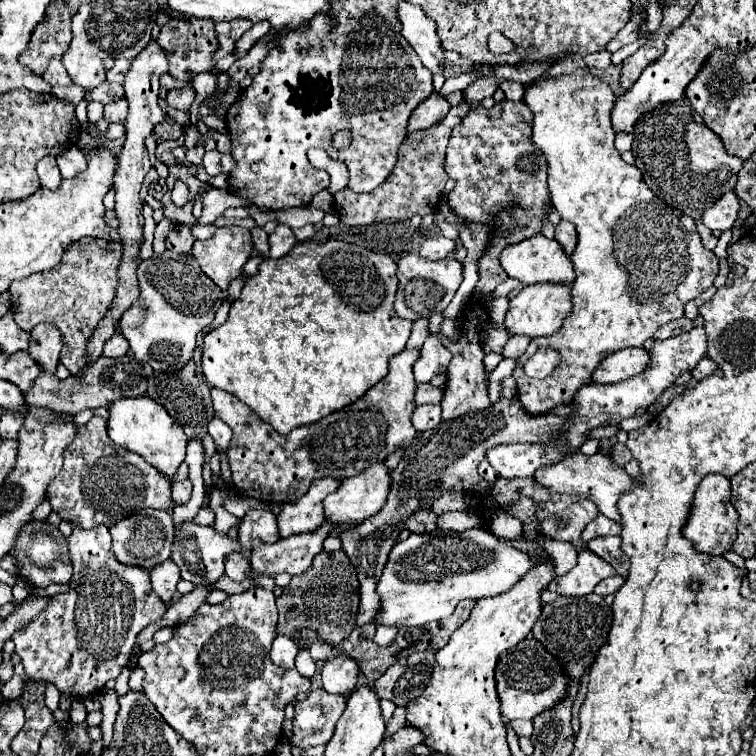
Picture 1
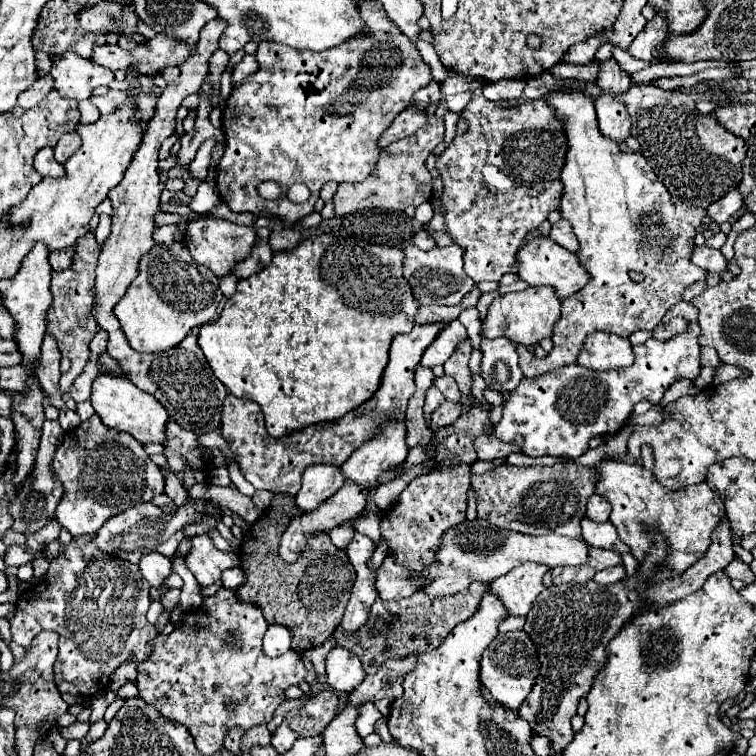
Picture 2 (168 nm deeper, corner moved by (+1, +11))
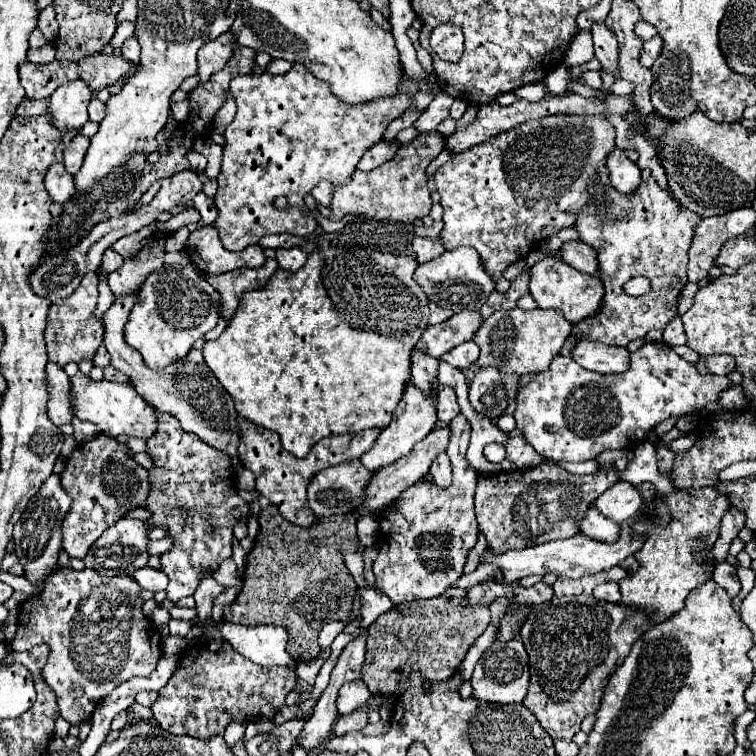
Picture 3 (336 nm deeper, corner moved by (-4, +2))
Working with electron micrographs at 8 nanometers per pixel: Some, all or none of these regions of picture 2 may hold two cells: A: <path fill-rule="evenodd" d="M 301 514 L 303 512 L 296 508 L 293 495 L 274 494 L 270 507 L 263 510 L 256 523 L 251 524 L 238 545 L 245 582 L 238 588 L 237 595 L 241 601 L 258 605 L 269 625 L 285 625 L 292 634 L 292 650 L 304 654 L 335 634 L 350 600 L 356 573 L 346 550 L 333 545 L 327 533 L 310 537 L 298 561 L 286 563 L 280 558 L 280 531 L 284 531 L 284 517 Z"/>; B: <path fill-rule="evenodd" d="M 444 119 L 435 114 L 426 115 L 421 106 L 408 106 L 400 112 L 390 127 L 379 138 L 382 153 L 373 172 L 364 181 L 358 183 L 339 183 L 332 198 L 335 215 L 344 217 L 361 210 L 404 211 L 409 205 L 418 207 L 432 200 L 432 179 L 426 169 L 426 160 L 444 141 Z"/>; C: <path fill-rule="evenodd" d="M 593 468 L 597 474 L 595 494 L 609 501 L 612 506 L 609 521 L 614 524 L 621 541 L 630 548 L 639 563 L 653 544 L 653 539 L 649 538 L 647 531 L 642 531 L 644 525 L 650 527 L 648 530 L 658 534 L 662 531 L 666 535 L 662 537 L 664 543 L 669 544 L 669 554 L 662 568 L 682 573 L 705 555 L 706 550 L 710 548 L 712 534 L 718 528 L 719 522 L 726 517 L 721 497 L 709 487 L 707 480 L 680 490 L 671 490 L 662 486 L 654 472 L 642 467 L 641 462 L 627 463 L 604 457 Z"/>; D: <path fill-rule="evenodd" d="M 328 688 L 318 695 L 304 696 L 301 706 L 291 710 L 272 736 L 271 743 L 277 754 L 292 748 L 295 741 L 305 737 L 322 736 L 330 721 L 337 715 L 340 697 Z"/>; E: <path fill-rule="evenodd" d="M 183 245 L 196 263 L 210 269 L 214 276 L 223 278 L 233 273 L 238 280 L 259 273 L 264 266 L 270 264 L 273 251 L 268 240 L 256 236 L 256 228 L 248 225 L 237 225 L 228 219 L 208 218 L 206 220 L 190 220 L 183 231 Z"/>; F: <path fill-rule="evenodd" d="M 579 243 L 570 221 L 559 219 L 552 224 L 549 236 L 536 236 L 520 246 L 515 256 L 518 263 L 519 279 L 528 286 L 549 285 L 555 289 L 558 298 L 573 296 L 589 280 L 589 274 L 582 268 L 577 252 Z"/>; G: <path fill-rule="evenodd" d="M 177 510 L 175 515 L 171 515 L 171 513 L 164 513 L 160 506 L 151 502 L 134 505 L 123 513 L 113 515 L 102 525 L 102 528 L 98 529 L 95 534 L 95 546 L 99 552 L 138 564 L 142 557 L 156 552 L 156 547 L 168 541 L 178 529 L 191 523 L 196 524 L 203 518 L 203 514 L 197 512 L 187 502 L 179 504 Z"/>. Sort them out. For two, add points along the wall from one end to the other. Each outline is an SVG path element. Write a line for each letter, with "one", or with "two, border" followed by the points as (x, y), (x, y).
A: one
B: two, border (429, 117), (412, 134), (394, 140), (383, 148)
C: one
D: one
E: two, border (257, 237), (248, 255), (233, 269), (233, 272)
F: two, border (548, 236), (562, 246), (576, 254)
G: one

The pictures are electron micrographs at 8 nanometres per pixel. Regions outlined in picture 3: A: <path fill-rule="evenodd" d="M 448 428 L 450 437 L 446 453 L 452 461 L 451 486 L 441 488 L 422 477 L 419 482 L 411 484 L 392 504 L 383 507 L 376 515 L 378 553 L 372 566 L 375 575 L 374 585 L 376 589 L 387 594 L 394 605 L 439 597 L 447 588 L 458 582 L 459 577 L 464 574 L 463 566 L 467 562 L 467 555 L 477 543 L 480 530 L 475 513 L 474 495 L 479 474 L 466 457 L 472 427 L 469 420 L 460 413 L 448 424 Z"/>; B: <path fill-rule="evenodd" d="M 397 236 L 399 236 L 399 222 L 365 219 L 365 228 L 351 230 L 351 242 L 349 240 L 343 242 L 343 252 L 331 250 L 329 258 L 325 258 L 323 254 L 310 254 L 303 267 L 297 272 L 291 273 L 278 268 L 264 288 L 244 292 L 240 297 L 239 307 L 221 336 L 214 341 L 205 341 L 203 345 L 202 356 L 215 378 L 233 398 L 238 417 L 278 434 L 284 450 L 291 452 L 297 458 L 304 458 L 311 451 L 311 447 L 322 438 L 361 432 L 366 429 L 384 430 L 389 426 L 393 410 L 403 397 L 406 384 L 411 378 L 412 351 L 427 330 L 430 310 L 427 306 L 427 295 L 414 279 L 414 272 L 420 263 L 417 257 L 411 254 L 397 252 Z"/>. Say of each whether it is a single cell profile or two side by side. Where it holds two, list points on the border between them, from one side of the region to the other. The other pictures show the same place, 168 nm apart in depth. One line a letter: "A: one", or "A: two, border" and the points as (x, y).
A: one
B: one

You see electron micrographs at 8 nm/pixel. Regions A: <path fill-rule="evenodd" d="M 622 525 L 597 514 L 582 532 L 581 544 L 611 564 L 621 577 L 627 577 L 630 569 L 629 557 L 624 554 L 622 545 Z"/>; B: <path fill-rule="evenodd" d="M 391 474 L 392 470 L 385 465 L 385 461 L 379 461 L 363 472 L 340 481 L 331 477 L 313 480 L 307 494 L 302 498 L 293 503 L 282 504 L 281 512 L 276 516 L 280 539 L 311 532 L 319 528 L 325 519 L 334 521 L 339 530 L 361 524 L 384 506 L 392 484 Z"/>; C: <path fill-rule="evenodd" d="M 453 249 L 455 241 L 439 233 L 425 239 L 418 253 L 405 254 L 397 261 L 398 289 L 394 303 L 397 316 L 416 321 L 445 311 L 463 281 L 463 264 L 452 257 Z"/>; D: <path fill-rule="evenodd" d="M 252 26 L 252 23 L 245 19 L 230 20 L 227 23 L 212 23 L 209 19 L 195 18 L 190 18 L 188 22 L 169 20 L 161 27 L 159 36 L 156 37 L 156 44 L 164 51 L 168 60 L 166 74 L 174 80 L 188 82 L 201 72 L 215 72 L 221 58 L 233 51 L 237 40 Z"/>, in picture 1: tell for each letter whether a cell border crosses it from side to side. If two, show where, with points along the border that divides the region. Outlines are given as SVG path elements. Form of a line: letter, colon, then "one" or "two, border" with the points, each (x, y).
A: two, border (619, 535), (598, 535), (587, 541), (584, 545)
B: two, border (340, 481), (334, 490), (322, 501), (325, 518)
C: two, border (418, 252), (423, 258), (432, 261), (450, 254)
D: two, border (214, 23), (213, 30), (217, 46), (211, 61), (216, 66)

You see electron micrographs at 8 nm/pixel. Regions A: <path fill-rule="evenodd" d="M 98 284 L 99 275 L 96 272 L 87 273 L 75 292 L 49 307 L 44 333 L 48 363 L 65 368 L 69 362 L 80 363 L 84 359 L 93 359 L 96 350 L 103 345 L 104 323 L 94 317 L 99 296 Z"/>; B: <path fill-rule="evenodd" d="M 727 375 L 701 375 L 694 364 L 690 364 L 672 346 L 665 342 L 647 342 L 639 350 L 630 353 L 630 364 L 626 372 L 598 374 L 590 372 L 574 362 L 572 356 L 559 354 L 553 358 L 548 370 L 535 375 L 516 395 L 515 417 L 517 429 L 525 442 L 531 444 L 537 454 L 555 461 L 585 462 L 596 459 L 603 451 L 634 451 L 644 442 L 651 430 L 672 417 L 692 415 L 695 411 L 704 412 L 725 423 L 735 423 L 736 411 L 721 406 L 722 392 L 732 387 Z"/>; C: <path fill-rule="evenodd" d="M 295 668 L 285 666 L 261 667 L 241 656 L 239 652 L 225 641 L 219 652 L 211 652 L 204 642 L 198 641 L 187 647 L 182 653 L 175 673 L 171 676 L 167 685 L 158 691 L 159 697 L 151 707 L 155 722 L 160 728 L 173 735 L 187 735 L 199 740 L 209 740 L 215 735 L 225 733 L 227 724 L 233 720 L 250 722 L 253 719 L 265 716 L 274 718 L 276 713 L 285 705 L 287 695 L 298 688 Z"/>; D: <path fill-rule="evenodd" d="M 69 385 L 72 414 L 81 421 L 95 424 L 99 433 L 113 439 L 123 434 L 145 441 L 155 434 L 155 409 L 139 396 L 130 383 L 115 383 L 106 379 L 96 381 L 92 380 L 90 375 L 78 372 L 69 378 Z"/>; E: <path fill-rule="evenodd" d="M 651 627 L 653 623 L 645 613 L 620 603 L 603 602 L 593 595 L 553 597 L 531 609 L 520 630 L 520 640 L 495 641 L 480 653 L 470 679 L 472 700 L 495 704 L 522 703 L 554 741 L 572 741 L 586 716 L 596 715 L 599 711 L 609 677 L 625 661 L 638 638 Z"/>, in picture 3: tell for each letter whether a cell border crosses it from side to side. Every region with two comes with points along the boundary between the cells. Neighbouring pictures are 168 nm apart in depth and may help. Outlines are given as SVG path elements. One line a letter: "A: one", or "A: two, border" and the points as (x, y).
A: one
B: one
C: one
D: one
E: two, border (520, 639), (526, 651), (529, 667), (529, 684), (522, 703)

